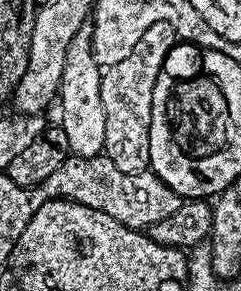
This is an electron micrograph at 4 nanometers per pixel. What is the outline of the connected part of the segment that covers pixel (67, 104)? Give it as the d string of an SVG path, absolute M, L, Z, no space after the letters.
M81 31L67 50L67 66L63 70L59 105L59 127L67 134L69 151L74 157L100 156L105 150L107 138L107 114L101 97L102 65L93 57L93 42L88 31Z

